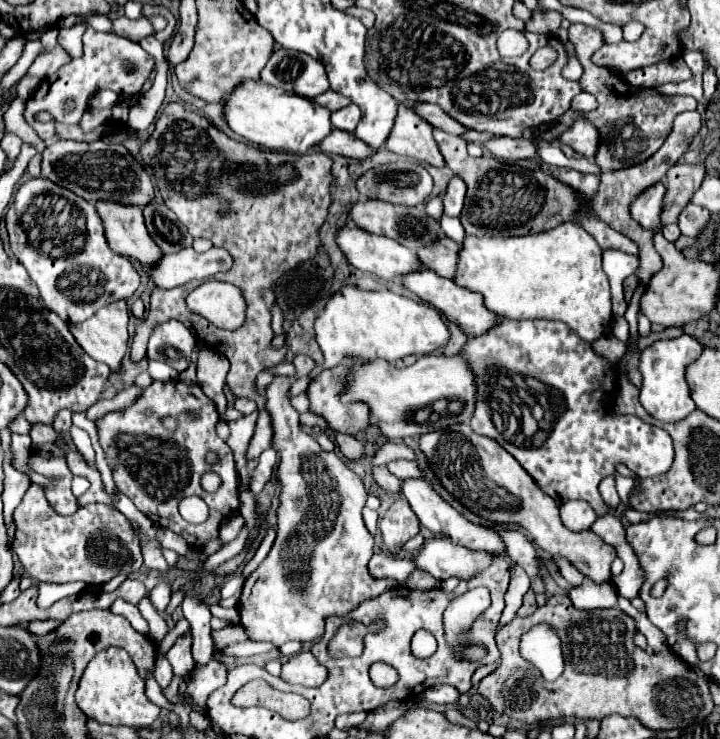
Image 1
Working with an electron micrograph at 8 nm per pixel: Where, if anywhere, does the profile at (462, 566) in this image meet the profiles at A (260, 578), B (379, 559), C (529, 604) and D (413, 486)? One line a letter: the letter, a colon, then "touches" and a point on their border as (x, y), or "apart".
A: touches (430, 574)
B: touches (414, 563)
C: apart
D: touches (463, 545)

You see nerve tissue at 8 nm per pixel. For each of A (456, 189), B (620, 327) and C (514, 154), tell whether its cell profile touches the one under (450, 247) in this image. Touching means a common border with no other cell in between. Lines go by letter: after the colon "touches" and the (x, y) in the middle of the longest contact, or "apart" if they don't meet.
A: apart
B: apart
C: apart

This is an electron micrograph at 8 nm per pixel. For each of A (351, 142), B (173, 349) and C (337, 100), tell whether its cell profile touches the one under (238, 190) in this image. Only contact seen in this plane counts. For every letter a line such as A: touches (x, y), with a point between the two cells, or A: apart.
A: touches (322, 152)
B: touches (167, 320)
C: apart

